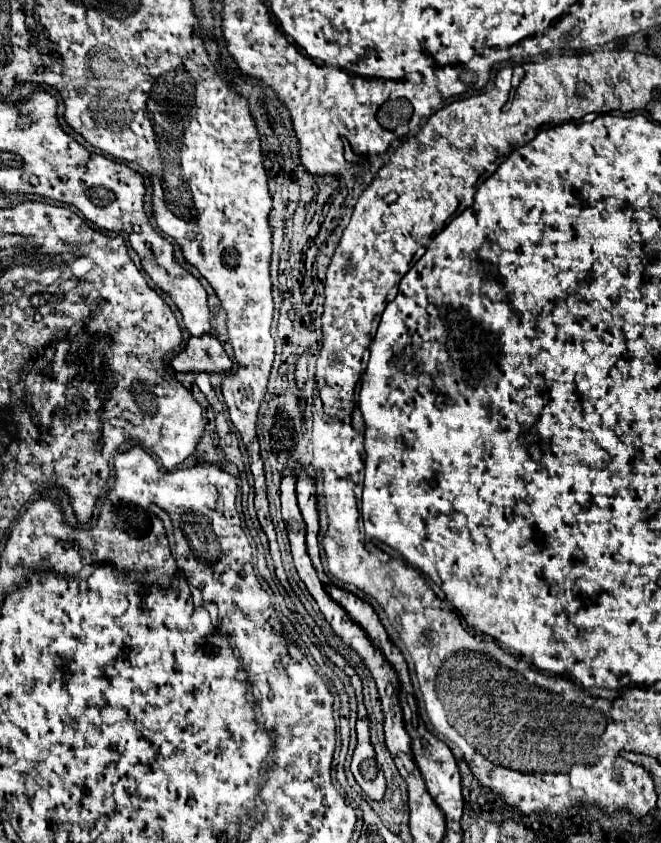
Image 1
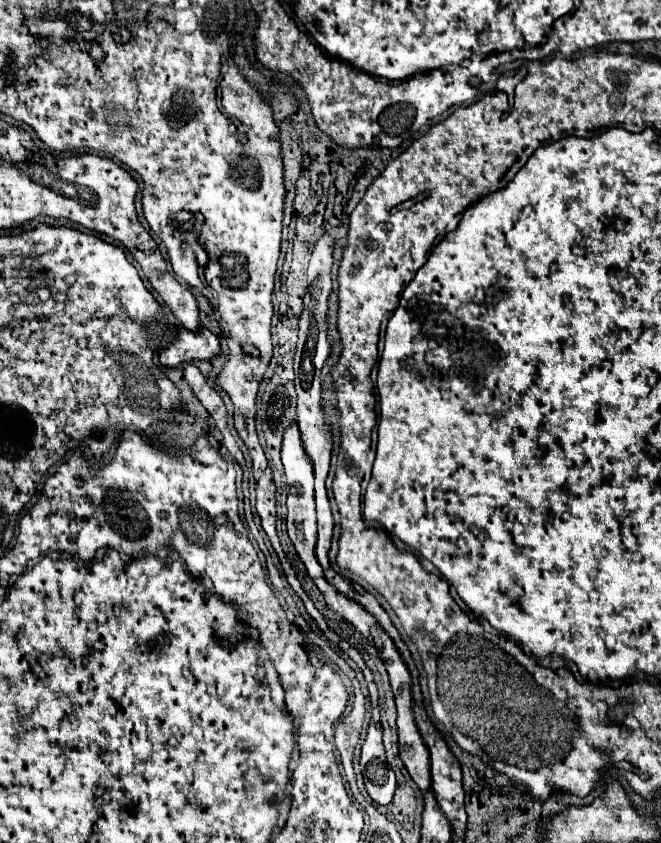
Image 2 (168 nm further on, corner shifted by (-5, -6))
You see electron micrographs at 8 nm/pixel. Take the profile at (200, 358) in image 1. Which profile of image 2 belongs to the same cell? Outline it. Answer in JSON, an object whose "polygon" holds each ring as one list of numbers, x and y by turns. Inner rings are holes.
{"polygon":[[178,326,178,332,168,348,160,350,160,364,162,366,178,366,180,362,194,362,194,360,210,360,220,352,218,338,202,328,198,332,190,332]]}

